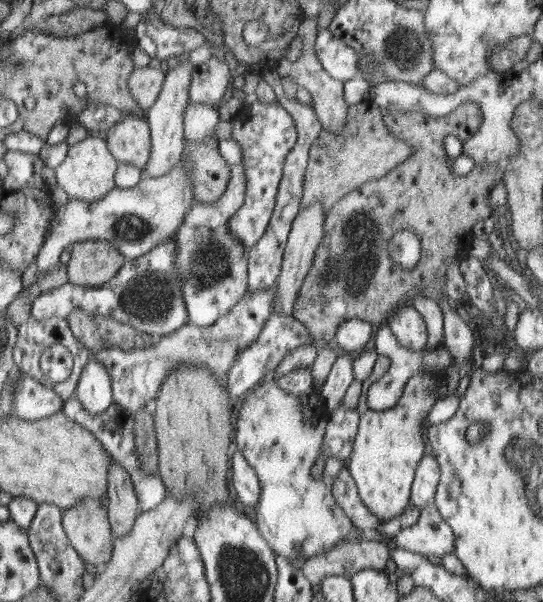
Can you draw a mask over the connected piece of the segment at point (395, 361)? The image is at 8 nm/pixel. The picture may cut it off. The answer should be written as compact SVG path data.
M380 326L376 336L374 336L374 346L378 355L382 355L390 360L389 368L384 373L384 376L372 384L368 390L368 408L374 411L384 411L394 407L398 403L398 399L402 397L407 381L414 374L424 369L446 369L452 362L451 354L442 344L431 348L431 350L421 349L420 351L414 351L410 348L404 348L396 340L394 333L388 326Z

